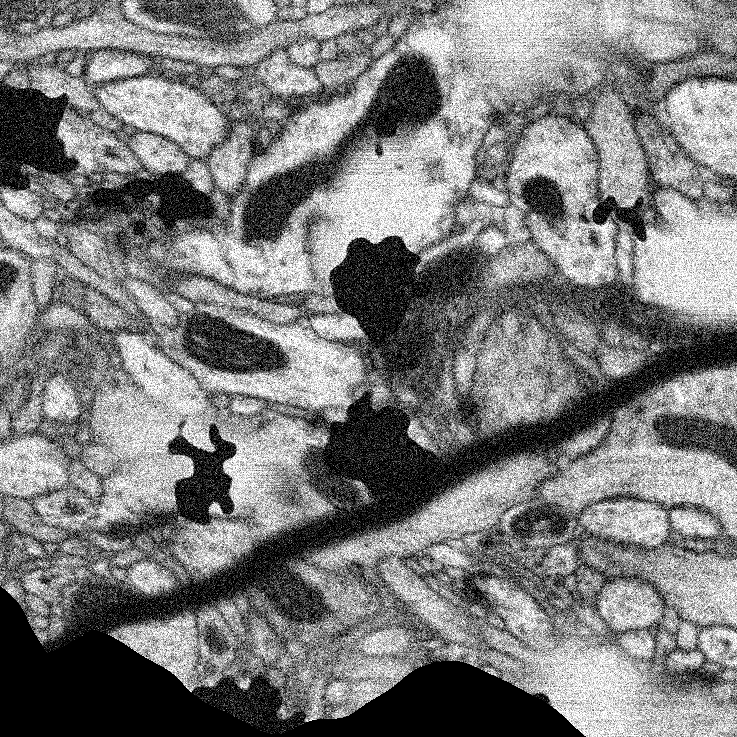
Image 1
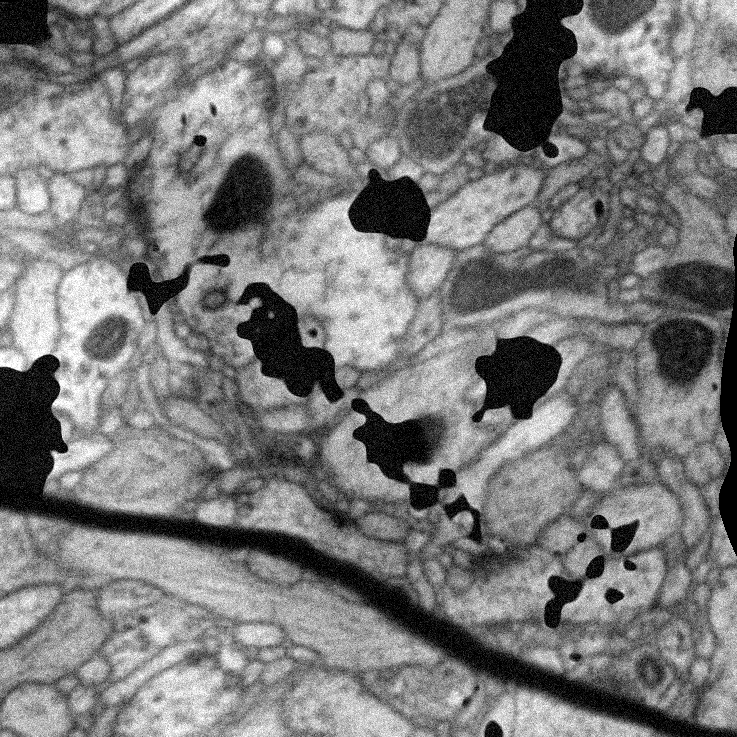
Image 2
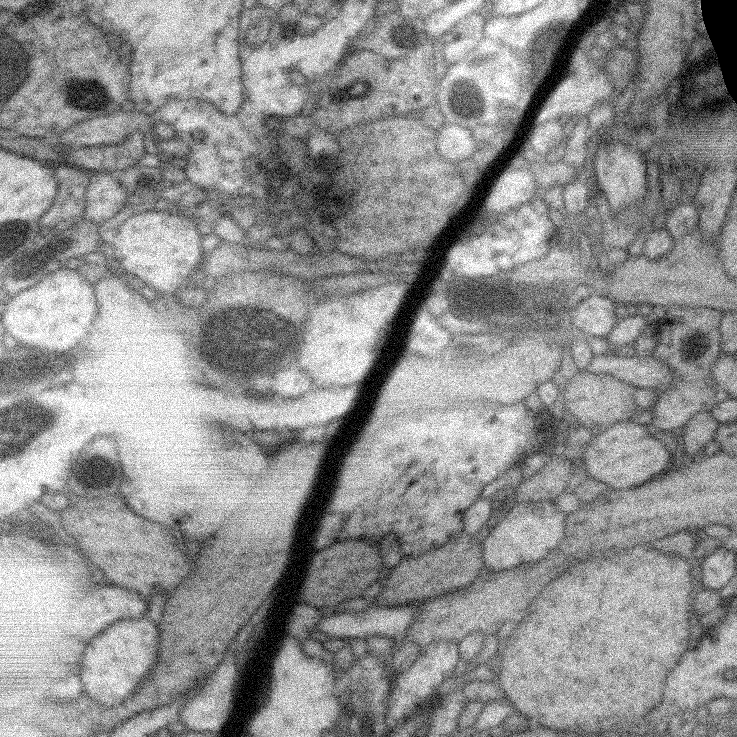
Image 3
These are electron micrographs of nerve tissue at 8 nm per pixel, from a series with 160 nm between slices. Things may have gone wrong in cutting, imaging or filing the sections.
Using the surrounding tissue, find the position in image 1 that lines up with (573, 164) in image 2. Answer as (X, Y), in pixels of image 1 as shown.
(85, 96)

